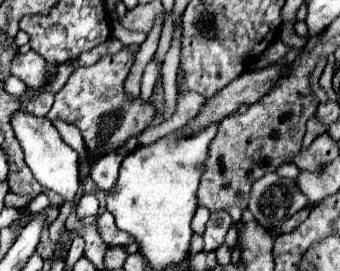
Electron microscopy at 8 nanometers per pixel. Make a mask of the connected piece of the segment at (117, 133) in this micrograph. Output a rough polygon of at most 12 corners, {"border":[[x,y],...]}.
{"border":[[135,53],[75,69],[47,113],[79,127],[91,161],[157,113],[129,99]]}

